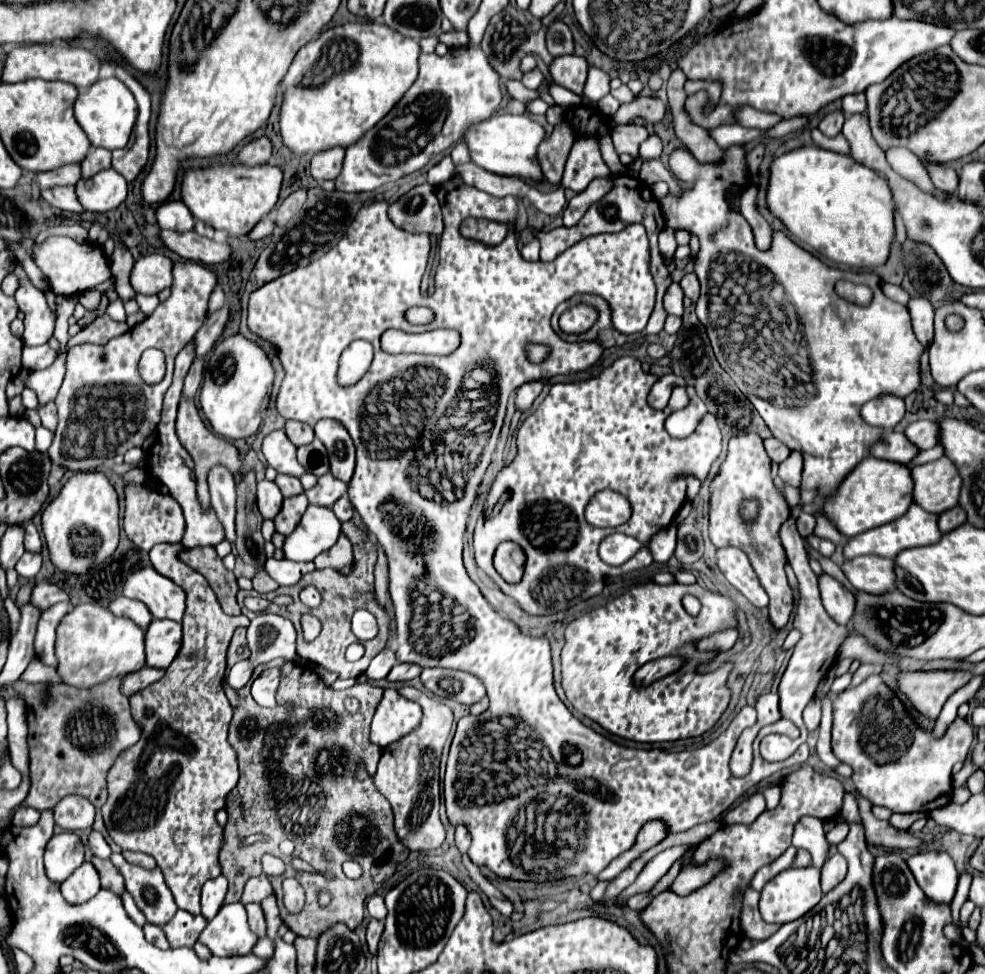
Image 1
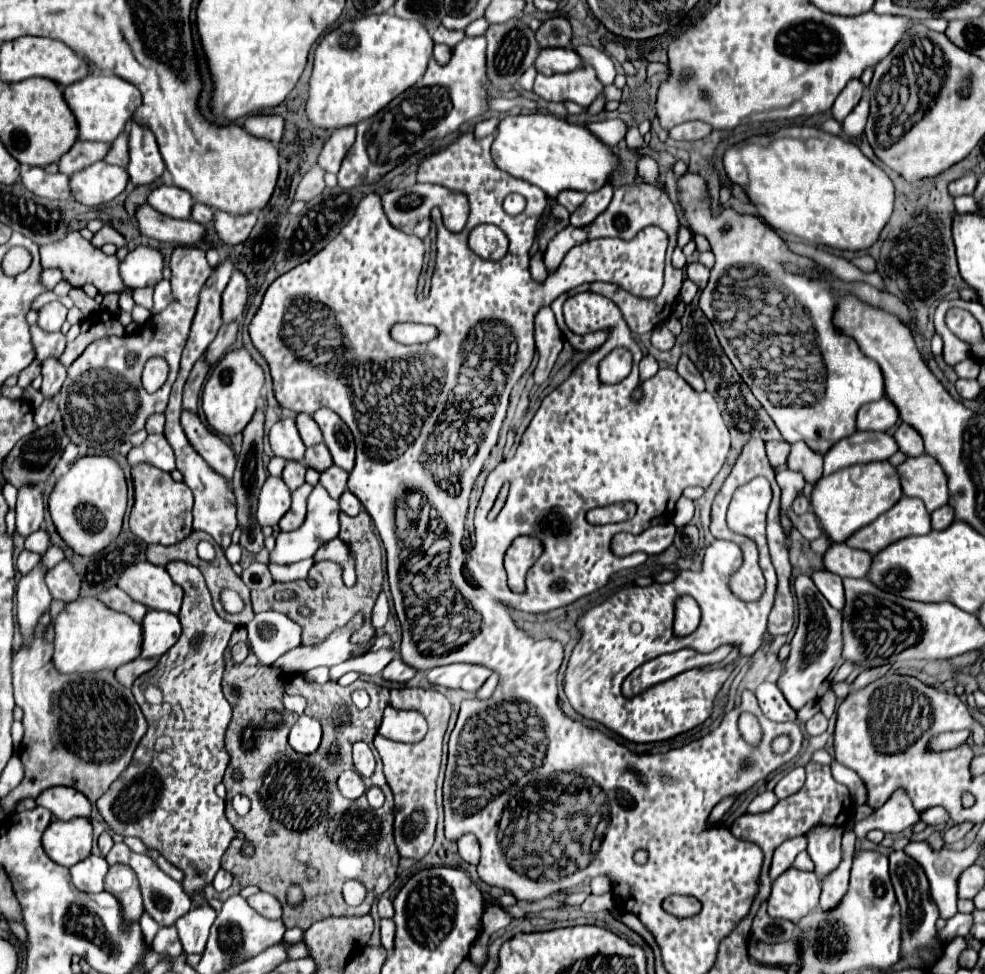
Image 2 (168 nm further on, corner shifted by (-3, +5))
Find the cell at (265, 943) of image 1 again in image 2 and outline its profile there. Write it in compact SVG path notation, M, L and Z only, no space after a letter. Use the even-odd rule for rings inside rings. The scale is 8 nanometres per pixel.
M282 942L286 952L288 952L288 958L306 958L308 956L308 950L304 948L302 942L296 942L296 944L290 944L290 942Z

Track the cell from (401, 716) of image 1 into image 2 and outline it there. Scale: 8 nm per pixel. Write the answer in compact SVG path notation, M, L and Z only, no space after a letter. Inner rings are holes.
M392 704L386 706L378 734L398 742L418 742L428 730L424 714L416 710L396 710Z

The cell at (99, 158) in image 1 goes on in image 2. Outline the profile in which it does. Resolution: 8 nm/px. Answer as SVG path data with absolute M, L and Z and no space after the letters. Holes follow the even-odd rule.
M128 130L122 132L114 142L112 148L108 150L104 162L108 164L116 164L116 166L128 166Z

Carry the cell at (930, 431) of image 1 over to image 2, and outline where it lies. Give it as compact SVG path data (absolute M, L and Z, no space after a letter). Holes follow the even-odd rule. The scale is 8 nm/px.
M902 422L898 426L898 430L894 432L894 438L900 446L900 452L908 454L908 456L920 456L924 454L924 440L922 436L918 434L916 428L908 428L906 422Z

